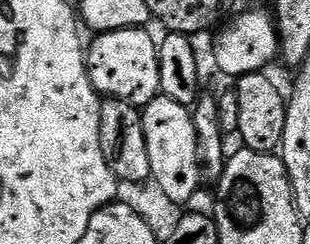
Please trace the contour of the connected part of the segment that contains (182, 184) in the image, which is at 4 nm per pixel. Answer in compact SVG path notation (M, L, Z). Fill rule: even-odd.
M157 95L148 104L142 105L143 125L145 126L145 146L149 146L149 166L151 167L151 180L179 205L186 205L186 200L195 196L195 191L201 185L201 171L198 160L197 130L194 128L192 109L181 102L173 102L173 98Z

